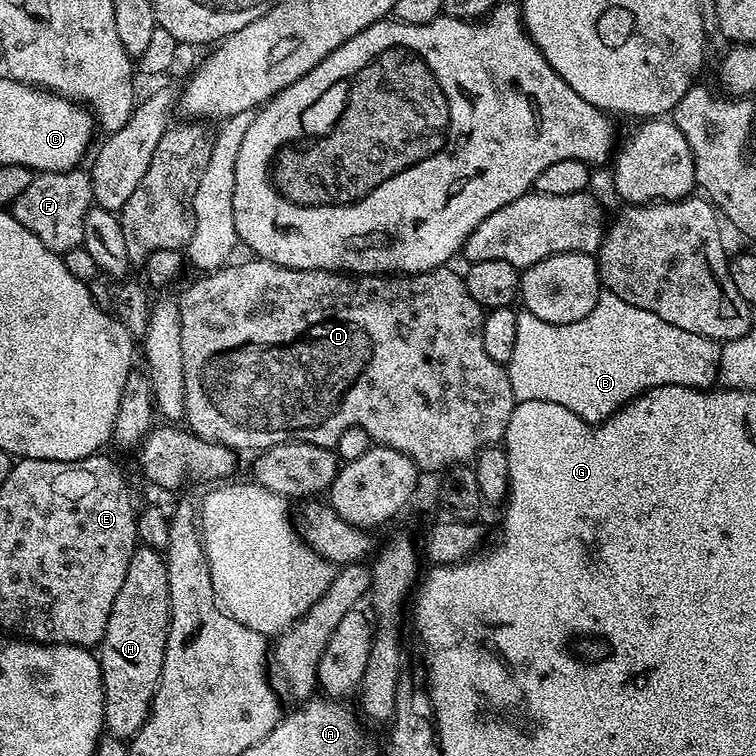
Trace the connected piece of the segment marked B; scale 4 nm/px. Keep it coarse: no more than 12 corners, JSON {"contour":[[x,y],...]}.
{"contour":[[601,291],[521,311],[517,401],[600,424],[651,388],[708,390],[720,344]]}

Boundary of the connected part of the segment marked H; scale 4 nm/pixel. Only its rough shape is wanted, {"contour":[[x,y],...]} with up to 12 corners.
{"contour":[[137,547],[98,645],[104,727],[148,720],[168,637],[168,564]]}

